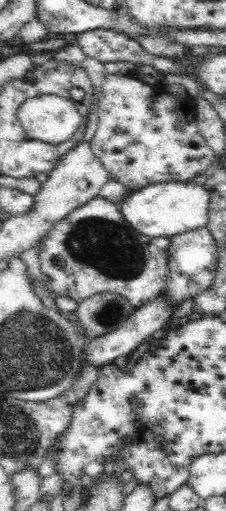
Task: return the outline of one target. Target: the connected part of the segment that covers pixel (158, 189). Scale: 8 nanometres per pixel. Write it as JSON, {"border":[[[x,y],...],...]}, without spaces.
{"border":[[[191,180],[163,181],[139,191],[129,192],[119,208],[129,227],[139,233],[150,238],[171,238],[198,227],[205,227],[210,208],[210,194],[205,185],[196,184]]]}

